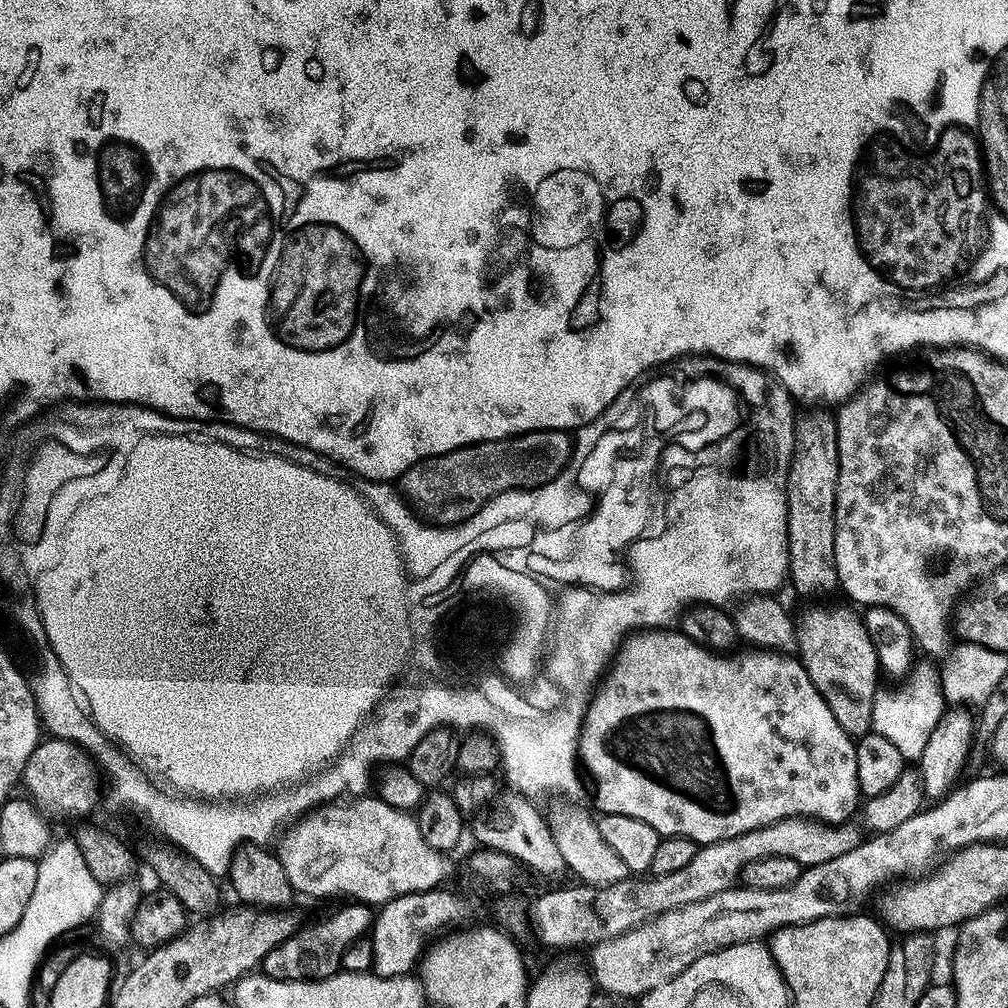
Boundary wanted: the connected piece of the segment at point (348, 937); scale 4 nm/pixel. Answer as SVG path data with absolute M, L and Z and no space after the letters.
M344 902L329 916L320 916L313 924L297 930L293 936L277 943L266 954L262 965L263 975L275 980L325 980L341 971L340 959L354 941L361 939L371 929L374 912L367 904Z

